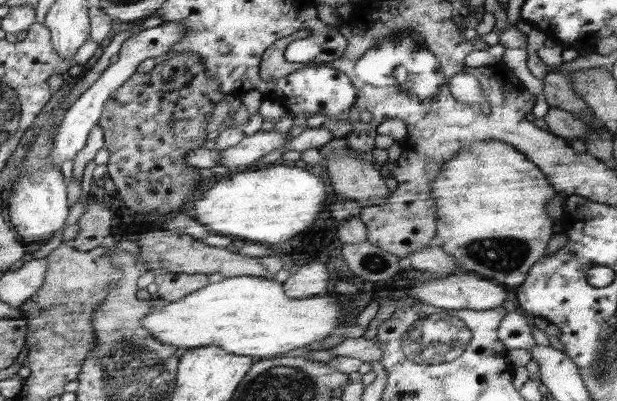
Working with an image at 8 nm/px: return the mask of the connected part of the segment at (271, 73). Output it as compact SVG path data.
M299 29L282 39L275 41L264 53L261 59L259 74L267 82L280 79L289 79L293 71L301 69L303 65L290 63L284 57L285 49L288 44L296 39L306 38L313 34L312 29Z

